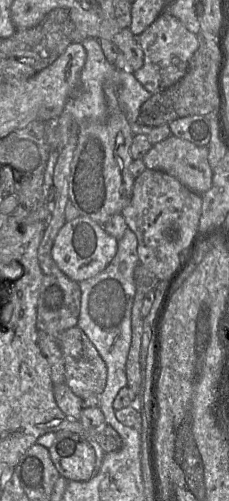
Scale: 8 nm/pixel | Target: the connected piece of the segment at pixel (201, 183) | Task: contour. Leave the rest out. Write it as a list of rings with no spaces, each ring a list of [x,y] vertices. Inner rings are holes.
[[[170,135],[165,140],[152,145],[143,157],[146,169],[158,170],[176,178],[189,190],[204,194],[212,186],[213,170],[208,162],[208,147],[199,147],[189,141]]]

